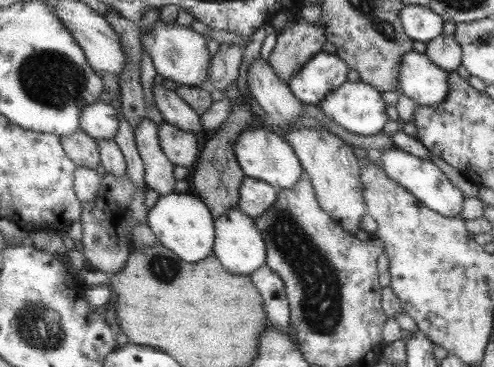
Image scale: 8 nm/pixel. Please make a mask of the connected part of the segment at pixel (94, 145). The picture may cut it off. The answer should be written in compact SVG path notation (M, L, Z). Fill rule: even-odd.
M82 128L70 135L62 136L62 145L66 149L67 156L70 156L79 167L95 169L102 164L98 141Z

